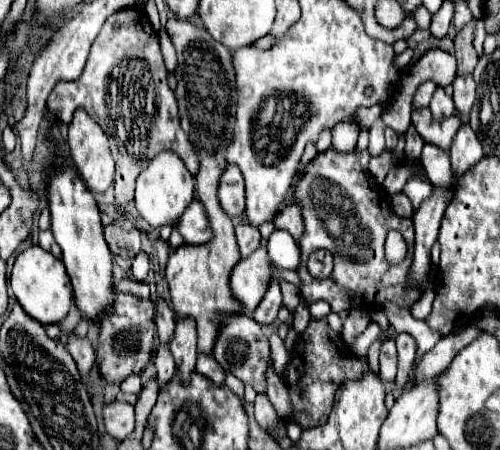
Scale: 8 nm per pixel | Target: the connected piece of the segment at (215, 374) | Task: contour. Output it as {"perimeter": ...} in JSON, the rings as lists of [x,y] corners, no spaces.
{"perimeter":[[[197,354],[197,370],[201,374],[205,374],[207,378],[211,378],[215,384],[223,384],[225,382],[225,372],[219,366],[219,362],[215,360],[213,354]]]}

